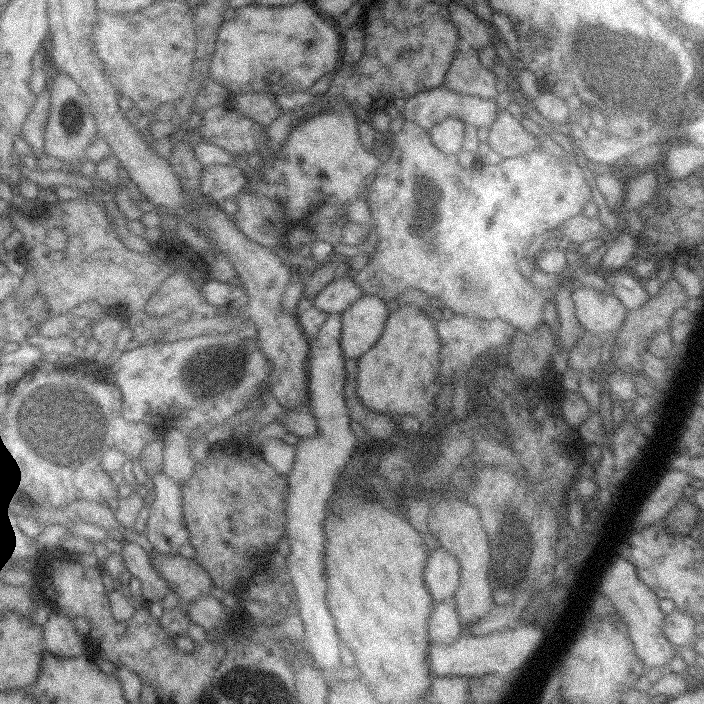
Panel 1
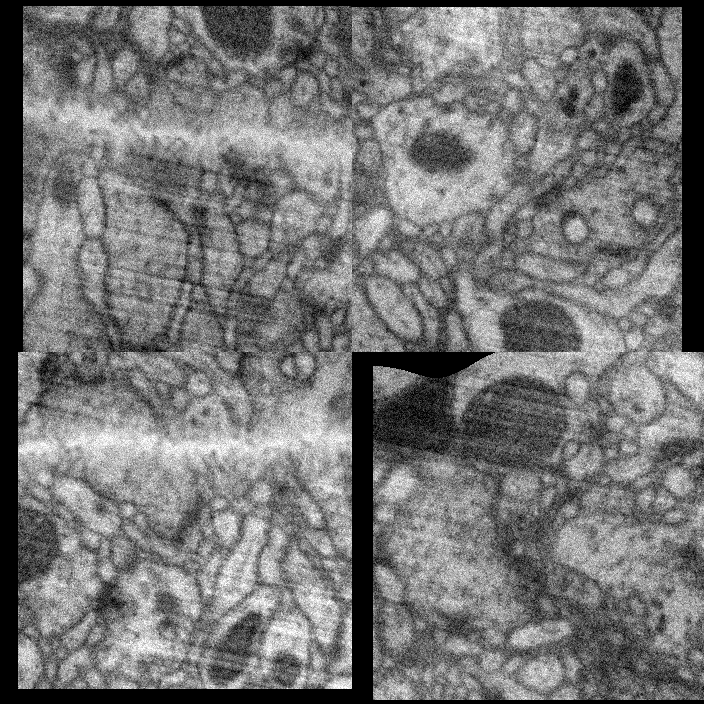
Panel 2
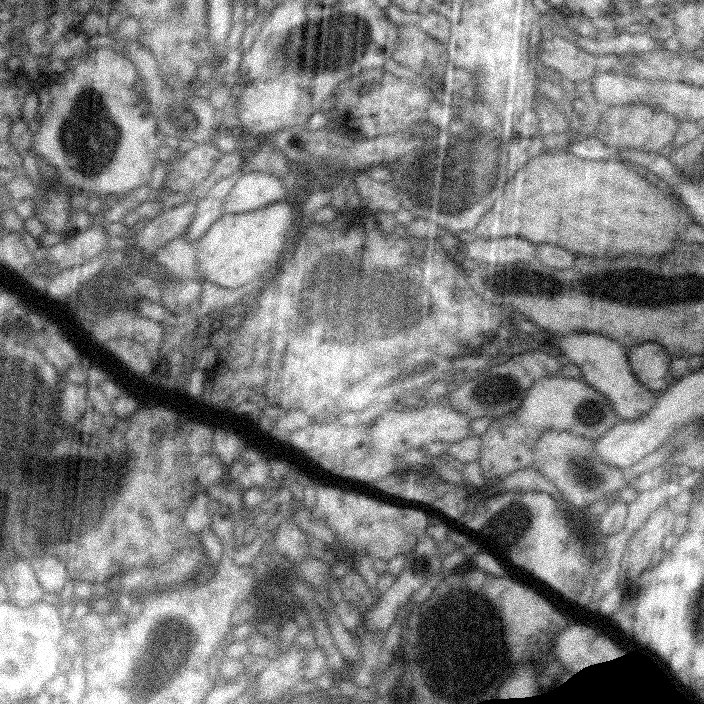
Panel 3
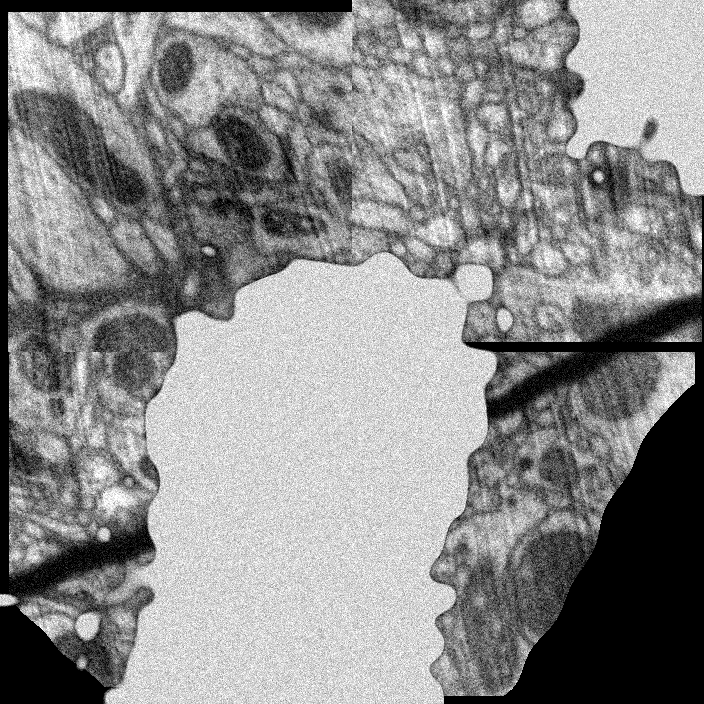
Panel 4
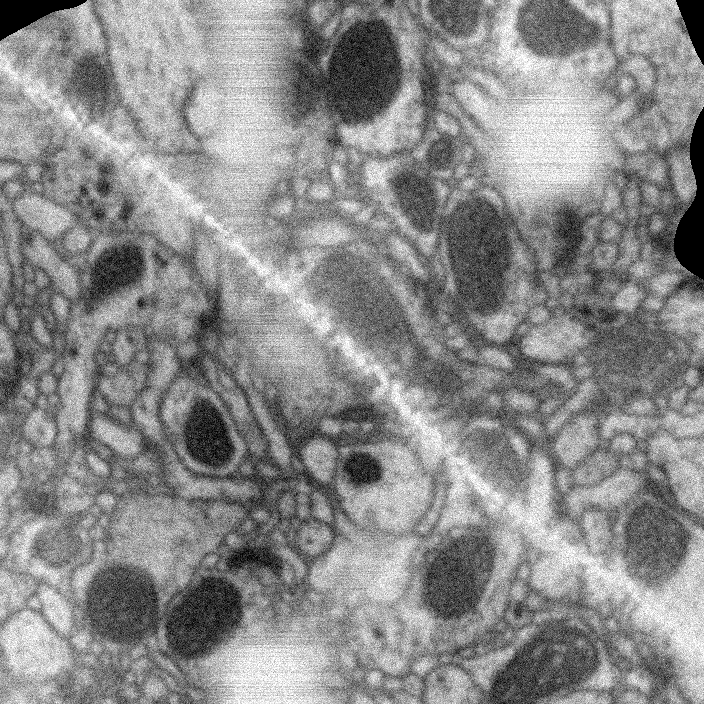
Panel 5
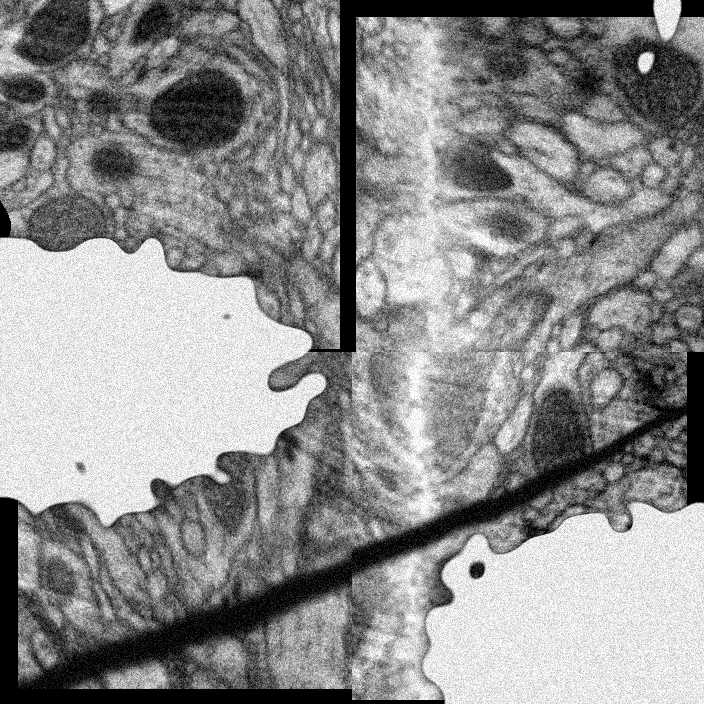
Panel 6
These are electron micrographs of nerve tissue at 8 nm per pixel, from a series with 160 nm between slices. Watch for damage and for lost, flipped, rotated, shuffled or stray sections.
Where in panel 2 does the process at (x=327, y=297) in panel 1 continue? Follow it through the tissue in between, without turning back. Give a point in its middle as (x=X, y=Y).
(x=393, y=266)

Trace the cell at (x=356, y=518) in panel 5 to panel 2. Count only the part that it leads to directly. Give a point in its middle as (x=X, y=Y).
(x=354, y=339)

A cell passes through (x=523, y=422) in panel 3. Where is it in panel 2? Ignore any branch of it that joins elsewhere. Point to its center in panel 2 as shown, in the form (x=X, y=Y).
(x=288, y=640)

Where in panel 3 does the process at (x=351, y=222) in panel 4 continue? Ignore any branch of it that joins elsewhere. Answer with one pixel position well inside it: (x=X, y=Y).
(x=394, y=433)

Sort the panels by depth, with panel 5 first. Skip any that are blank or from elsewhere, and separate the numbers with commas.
5, 6, 4, 3, 2, 1

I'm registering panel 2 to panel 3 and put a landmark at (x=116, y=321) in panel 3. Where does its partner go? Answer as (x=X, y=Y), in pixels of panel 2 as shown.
(x=666, y=550)

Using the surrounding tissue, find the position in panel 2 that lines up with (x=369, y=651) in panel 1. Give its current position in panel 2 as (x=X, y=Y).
(x=165, y=262)

